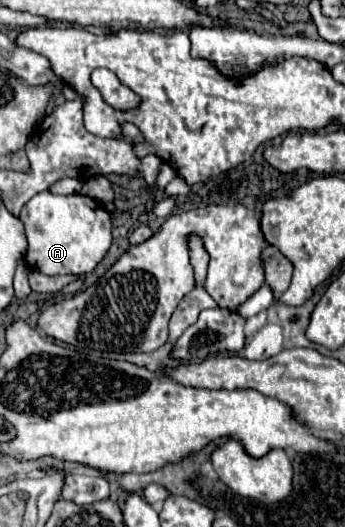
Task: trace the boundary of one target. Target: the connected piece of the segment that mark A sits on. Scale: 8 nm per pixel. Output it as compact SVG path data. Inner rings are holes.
M52 192L36 194L28 204L22 206L20 220L26 226L28 252L26 262L32 270L46 276L58 274L88 274L106 256L112 242L112 224L106 208L92 198L82 194L60 196Z

